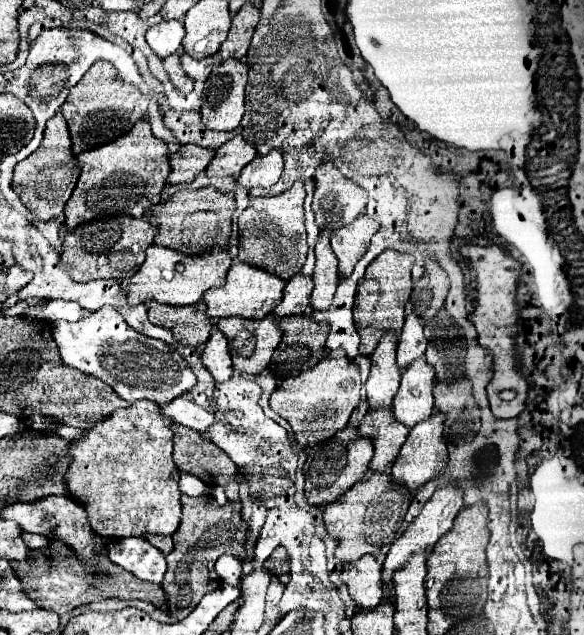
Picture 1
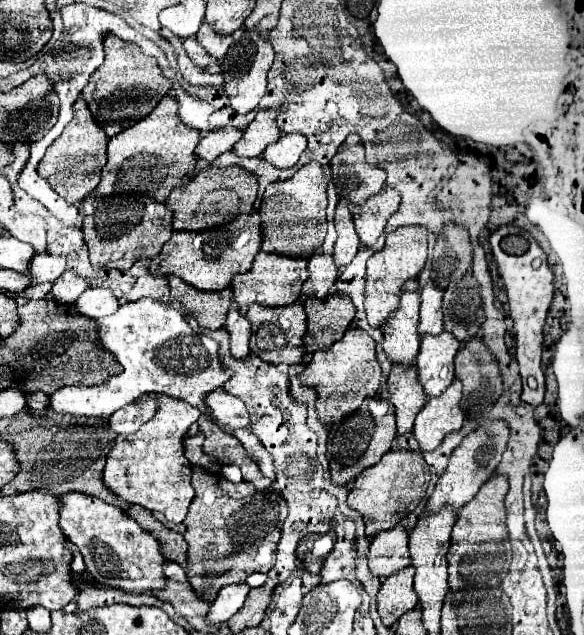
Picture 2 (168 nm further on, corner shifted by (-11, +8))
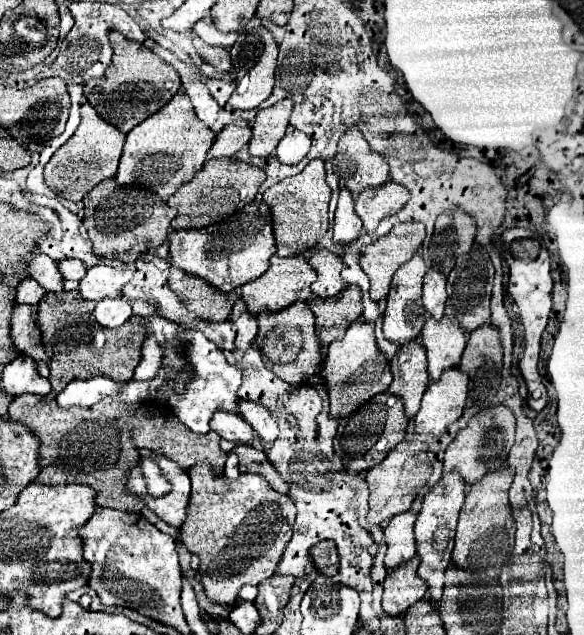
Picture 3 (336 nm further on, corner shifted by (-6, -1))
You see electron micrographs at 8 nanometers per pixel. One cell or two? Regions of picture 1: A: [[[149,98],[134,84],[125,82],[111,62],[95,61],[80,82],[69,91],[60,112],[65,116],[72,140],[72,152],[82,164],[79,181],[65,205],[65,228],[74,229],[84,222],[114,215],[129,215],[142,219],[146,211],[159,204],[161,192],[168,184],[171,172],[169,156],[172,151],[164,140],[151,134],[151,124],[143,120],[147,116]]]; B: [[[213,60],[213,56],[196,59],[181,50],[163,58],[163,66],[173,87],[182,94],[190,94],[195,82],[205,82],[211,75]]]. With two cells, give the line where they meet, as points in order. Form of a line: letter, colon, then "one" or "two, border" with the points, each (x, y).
A: two, border (142, 120), (140, 119), (119, 137), (76, 155)
B: two, border (179, 52), (179, 61), (184, 71), (194, 82)

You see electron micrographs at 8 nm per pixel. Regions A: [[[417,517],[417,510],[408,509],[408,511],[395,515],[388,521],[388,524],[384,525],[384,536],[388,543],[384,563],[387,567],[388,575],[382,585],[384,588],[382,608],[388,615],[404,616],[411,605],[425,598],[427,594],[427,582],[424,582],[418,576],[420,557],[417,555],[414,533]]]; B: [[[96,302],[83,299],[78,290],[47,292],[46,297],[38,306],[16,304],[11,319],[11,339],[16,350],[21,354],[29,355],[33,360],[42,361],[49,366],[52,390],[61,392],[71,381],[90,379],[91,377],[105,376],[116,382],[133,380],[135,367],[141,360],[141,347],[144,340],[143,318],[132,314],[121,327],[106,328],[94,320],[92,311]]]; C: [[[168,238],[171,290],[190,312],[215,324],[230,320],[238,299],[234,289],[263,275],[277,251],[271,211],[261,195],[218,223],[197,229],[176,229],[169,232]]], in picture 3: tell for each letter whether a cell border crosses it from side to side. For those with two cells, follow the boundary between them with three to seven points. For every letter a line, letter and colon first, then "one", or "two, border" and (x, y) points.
A: two, border (416, 554), (400, 565), (388, 570)
B: two, border (36, 306), (37, 320), (41, 329), (42, 346), (49, 358), (48, 365)
C: two, border (172, 266), (174, 265), (188, 273), (196, 274), (224, 292), (233, 290)

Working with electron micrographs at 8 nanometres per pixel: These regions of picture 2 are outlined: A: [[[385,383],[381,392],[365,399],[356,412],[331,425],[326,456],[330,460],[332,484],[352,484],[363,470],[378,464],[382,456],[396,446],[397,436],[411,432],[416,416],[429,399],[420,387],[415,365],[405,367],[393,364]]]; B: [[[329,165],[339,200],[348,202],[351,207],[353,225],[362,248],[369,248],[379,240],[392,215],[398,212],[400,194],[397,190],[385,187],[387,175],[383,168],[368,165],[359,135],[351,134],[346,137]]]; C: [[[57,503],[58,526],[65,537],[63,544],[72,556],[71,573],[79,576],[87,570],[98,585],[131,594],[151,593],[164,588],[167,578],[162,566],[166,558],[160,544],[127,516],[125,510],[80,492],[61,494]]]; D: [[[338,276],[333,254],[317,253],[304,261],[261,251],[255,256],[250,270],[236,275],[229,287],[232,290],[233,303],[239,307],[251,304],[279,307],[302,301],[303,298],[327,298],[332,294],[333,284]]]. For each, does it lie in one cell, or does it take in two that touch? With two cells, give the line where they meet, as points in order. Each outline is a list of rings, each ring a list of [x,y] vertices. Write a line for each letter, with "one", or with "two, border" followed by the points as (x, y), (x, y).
A: two, border (374, 398), (387, 401), (393, 408), (395, 433), (397, 435)
B: two, border (385, 187), (370, 195), (359, 205), (351, 207)
C: two, border (65, 539), (67, 538), (76, 546), (86, 569)
D: two, border (307, 261), (306, 268), (308, 274), (300, 289), (303, 297)

